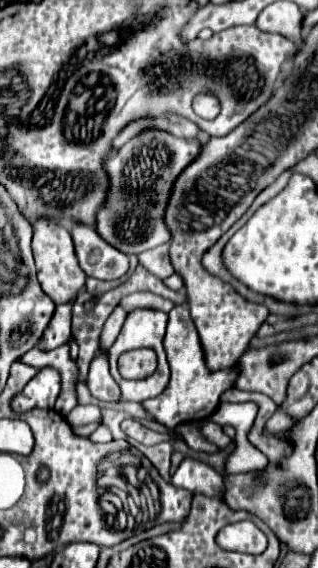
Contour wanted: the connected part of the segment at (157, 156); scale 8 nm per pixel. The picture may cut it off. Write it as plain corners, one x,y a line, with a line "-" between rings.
143,130
111,154
103,162
103,170
109,178
109,190
95,216
97,234
127,256
137,256
169,242
171,232
165,224
165,208
177,176
195,162
201,152
199,148
201,142
195,138
179,138
163,130

